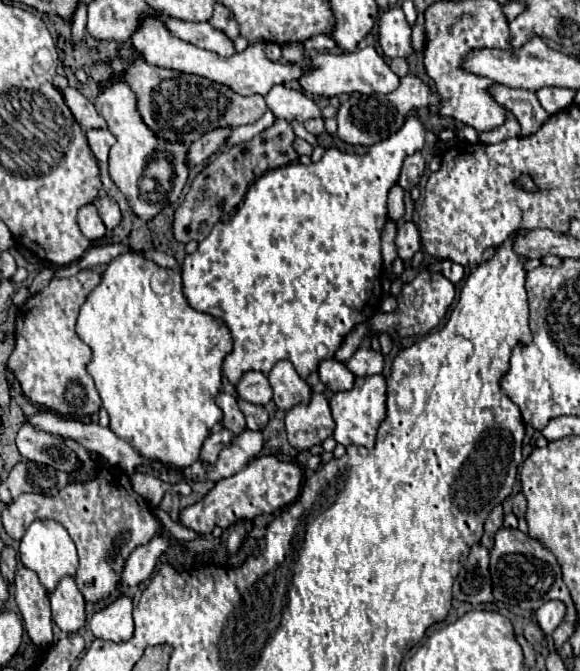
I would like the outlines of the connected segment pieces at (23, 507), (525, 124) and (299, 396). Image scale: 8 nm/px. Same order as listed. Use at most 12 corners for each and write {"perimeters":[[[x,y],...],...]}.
{"perimeters":[[[105,468],[57,496],[21,494],[3,528],[55,520],[79,552],[87,602],[159,524],[129,476]],[[493,84],[487,92],[513,112],[523,136],[541,128],[549,114],[535,92]],[[289,360],[267,376],[279,410],[311,400],[311,388]]]}

